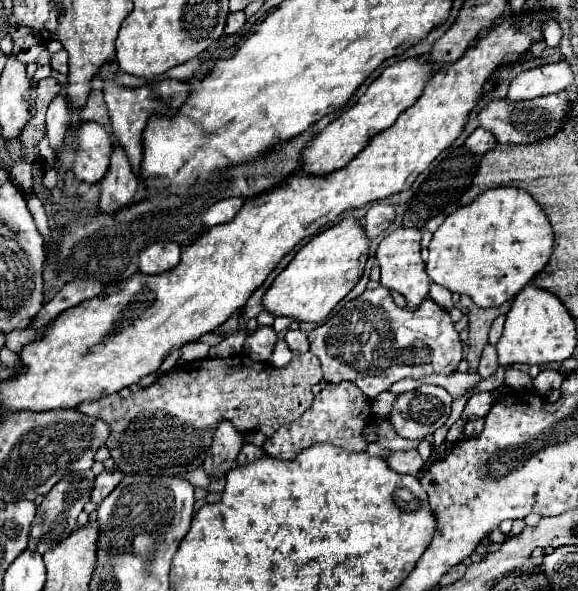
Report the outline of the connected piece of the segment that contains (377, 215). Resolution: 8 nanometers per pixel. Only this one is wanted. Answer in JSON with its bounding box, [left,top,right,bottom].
[363,205,395,239]

